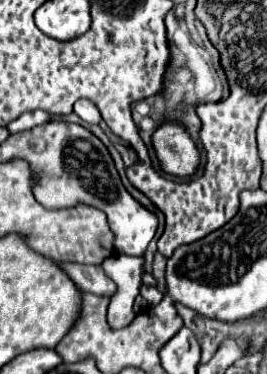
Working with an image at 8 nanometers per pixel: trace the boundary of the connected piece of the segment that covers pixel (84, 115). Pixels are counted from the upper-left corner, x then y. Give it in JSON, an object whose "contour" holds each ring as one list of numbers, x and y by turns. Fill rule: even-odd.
{"contour":[[80,99,80,101,76,101,76,103,74,103,74,113,76,113,80,119,88,121,88,123,100,123,100,121,102,121,102,115,100,115,98,107,96,107,90,99]]}

